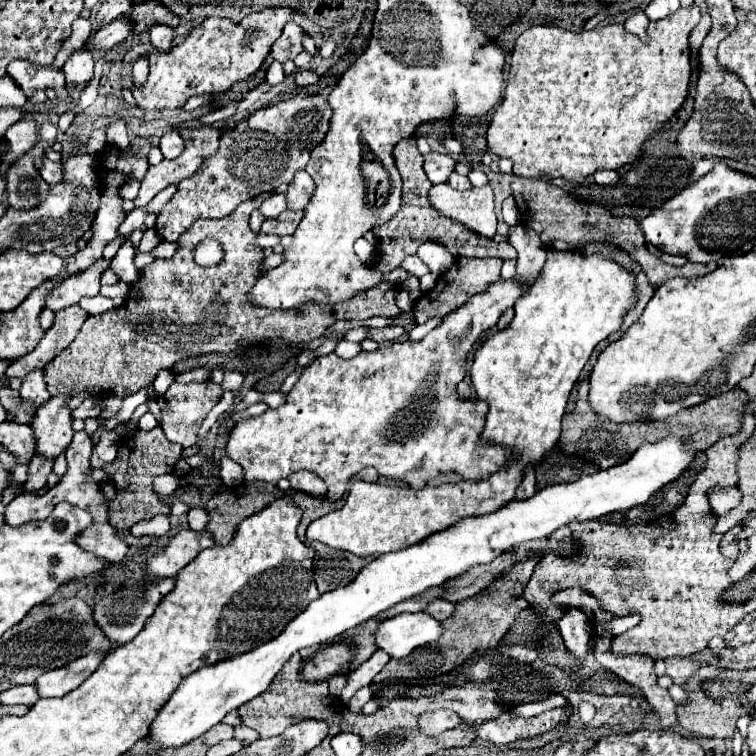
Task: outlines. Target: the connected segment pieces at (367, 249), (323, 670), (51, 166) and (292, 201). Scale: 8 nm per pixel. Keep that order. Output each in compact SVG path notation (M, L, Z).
M364 237L359 238L354 244L354 250L362 262L372 259L375 255L375 246L369 243Z
M345 643L329 645L329 647L317 651L317 655L311 661L305 661L303 679L325 681L331 675L347 671L351 657L353 657L353 647L351 645L345 645Z
M43 159L43 169L39 171L41 177L51 185L51 183L61 183L63 181L63 165L53 163L49 159Z
M297 171L295 179L291 181L289 189L287 189L287 209L291 211L301 211L305 209L305 205L311 199L311 191L315 189L315 183L311 179L311 175L307 175L307 171Z

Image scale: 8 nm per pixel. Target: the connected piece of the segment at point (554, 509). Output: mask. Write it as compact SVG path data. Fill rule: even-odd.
M673 435L657 443L643 443L625 463L581 477L573 483L545 487L525 501L513 499L495 513L475 519L463 519L461 523L431 535L423 543L373 559L359 571L353 583L323 593L319 599L311 601L307 609L299 613L279 637L259 645L249 653L215 663L211 667L203 667L187 675L187 679L181 681L181 685L175 689L171 699L161 707L151 723L149 735L145 737L149 753L167 747L181 747L207 733L229 711L261 695L271 685L273 677L281 671L283 663L299 649L327 643L337 635L357 627L359 623L379 615L381 611L405 599L411 599L413 595L419 595L429 587L443 585L447 579L465 573L473 565L493 561L515 543L549 537L559 527L575 521L597 519L613 511L627 511L631 507L645 505L653 495L661 493L665 485L677 481L685 471L689 471L695 457L695 453L687 451L687 439L679 439Z

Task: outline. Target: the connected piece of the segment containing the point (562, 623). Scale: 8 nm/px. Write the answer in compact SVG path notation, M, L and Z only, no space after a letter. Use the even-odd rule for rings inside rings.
M575 607L567 609L567 613L559 619L559 631L567 651L571 651L575 659L583 661L591 641L591 623L587 615Z

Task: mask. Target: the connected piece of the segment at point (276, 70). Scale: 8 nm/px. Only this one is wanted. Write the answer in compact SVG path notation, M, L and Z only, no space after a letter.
M273 61L273 63L269 65L269 69L267 69L267 77L265 77L265 79L267 79L267 83L269 83L269 85L277 85L277 83L281 83L281 81L285 79L281 63Z

